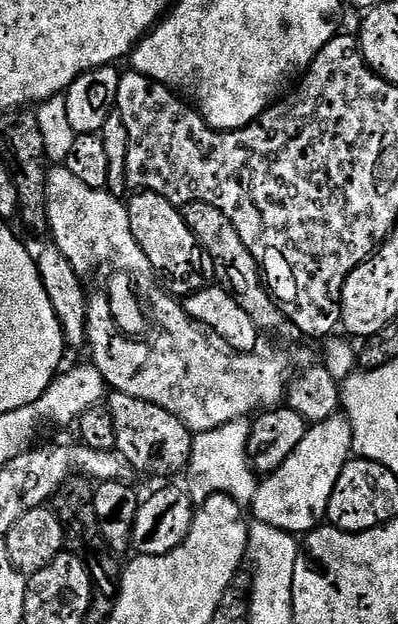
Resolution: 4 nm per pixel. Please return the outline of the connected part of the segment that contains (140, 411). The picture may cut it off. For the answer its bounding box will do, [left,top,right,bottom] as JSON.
[105,392,193,478]

